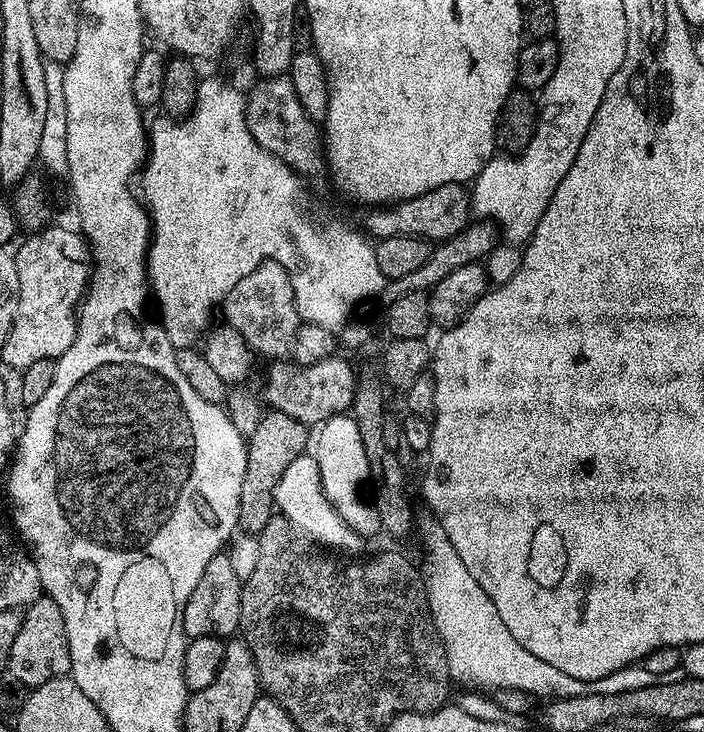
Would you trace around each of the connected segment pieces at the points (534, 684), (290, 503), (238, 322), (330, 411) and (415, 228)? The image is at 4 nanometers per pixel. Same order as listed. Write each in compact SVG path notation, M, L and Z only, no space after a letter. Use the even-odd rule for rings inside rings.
M424 510L418 516L418 532L420 528L420 536L424 542L424 568L422 564L422 575L424 578L424 587L428 590L428 605L430 606L430 614L434 626L440 635L440 641L444 647L444 653L448 659L448 670L451 677L456 681L462 680L468 684L472 683L480 688L502 688L509 692L523 692L529 697L548 696L544 698L559 698L562 696L574 696L578 692L578 682L574 678L570 678L566 674L562 674L562 670L558 670L554 666L550 666L550 662L542 662L542 658L534 658L534 654L530 654L530 650L526 650L522 646L522 642L518 642L518 638L514 638L514 634L510 634L510 630L506 630L506 626L502 622L502 618L498 615L498 610L494 607L494 602L490 598L490 594L486 594L486 590L482 590L482 586L478 586L478 578L474 578L474 574L470 574L470 570L466 570L466 562L462 562L462 558L458 558L458 550L454 550L454 546L448 540L446 530L442 530L442 522L438 522L438 518L433 516L431 512Z
M305 454L294 458L290 466L286 466L286 474L282 474L282 482L276 491L275 507L279 515L288 521L297 533L317 540L317 545L328 550L339 550L344 554L356 554L362 544L362 537L352 529L349 524L342 522L342 518L330 506L326 494L322 490L322 478L318 470L318 461L315 455ZM336 548L341 548L336 549ZM344 551L344 552L343 552Z
M264 260L242 282L224 296L222 313L227 327L238 330L257 357L265 356L271 362L280 362L293 355L296 347L296 331L302 323L296 308L294 286L287 270L278 262Z
M340 354L327 356L317 364L280 362L275 368L272 385L268 388L268 400L272 403L269 405L275 411L290 414L290 418L298 418L298 422L303 424L319 426L331 416L347 413L351 409L358 372L354 364L352 368L351 362L343 360Z
M443 184L421 196L391 206L376 206L369 212L372 213L364 220L363 231L369 237L376 236L377 241L395 236L423 236L429 242L443 242L469 226L470 192L463 184Z

